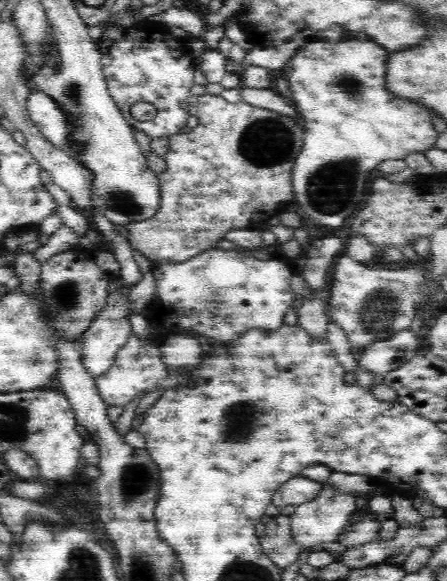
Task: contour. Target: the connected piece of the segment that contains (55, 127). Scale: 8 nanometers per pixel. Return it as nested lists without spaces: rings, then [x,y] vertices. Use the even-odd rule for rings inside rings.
[[[40,91],[39,93],[30,93],[28,94],[27,110],[29,112],[30,121],[36,125],[42,137],[54,145],[54,147],[65,150],[66,153],[73,150],[73,152],[80,152],[80,149],[74,149],[71,147],[68,149],[68,132],[70,132],[70,127],[68,126],[68,121],[66,117],[62,115],[62,111],[58,109],[56,101],[52,100],[52,97],[49,97],[46,93]]]

